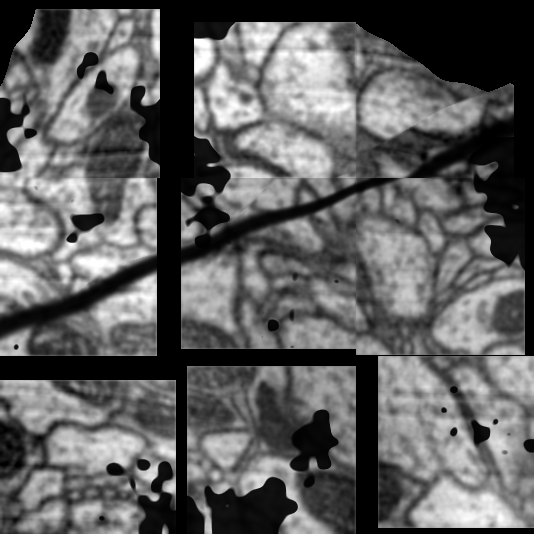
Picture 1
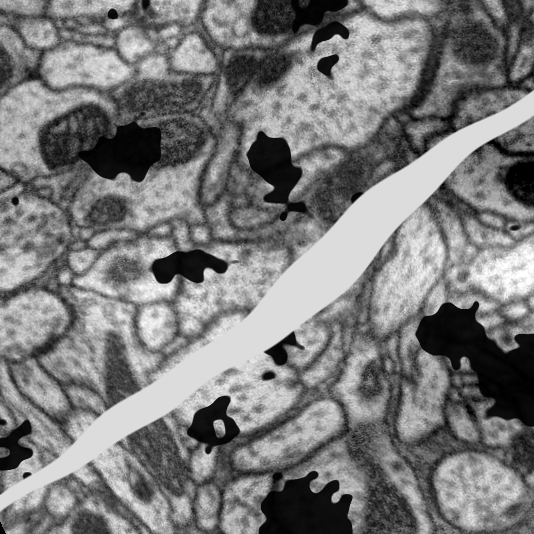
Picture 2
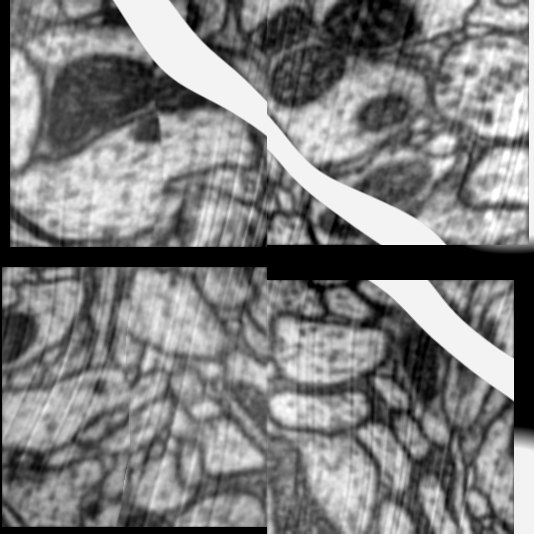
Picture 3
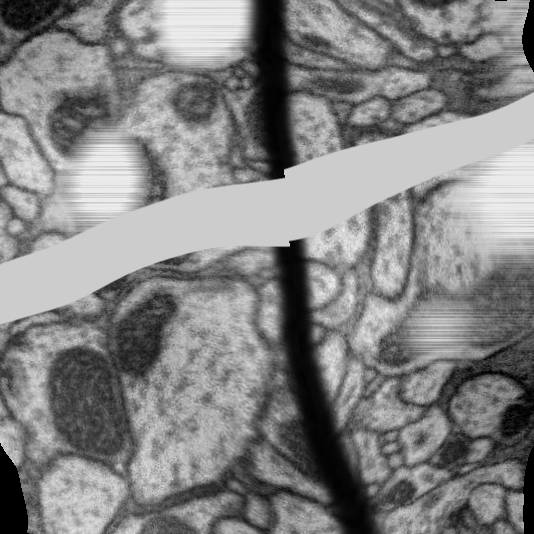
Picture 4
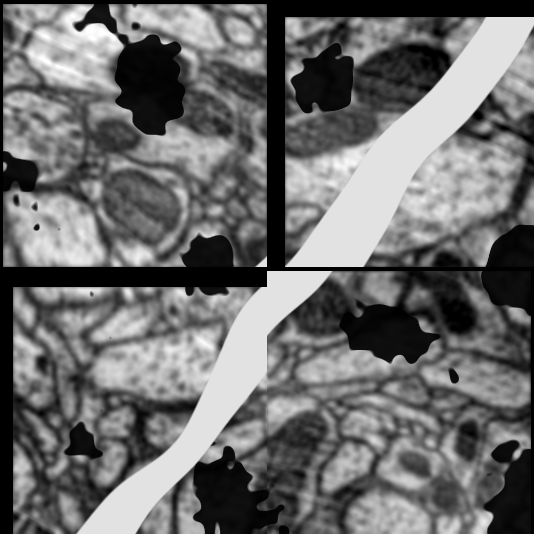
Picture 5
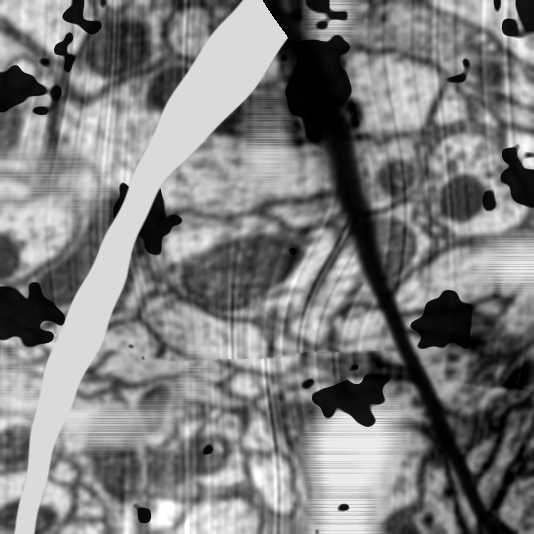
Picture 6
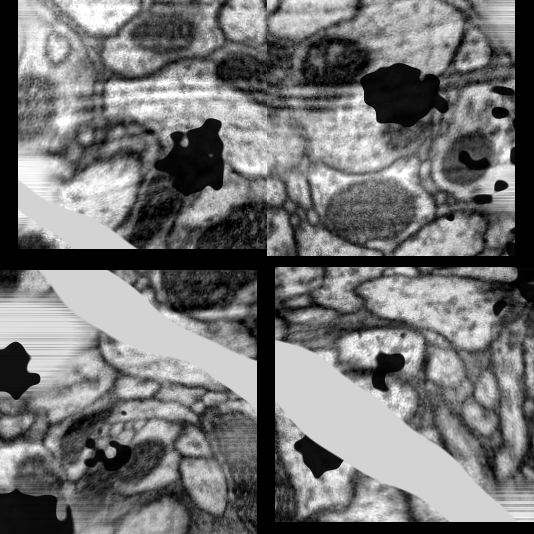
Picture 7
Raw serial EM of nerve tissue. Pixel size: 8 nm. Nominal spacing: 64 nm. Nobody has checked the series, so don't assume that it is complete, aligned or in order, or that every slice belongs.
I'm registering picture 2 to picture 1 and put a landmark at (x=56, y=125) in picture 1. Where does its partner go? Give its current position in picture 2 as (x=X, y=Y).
(x=102, y=461)

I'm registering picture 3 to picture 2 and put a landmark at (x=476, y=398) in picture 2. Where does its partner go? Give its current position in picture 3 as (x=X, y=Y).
(x=154, y=466)

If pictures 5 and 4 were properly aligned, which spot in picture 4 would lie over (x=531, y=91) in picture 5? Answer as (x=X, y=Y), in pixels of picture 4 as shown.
(x=96, y=503)

